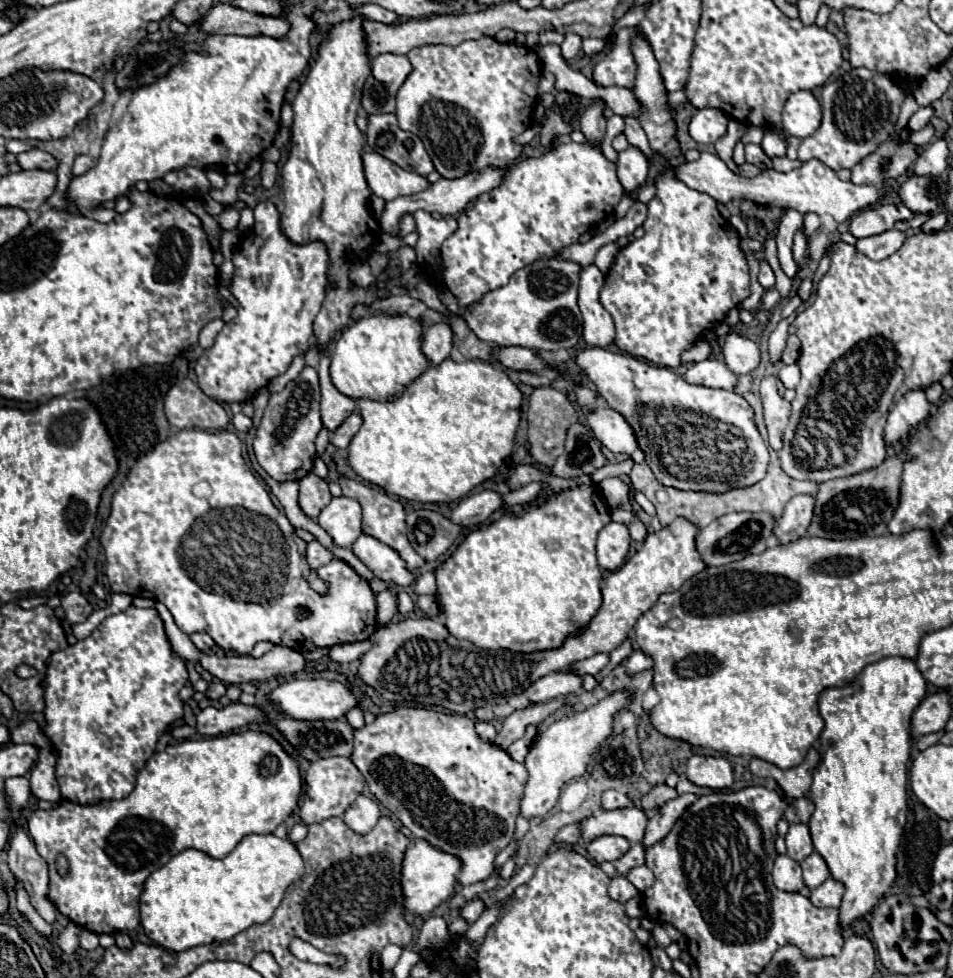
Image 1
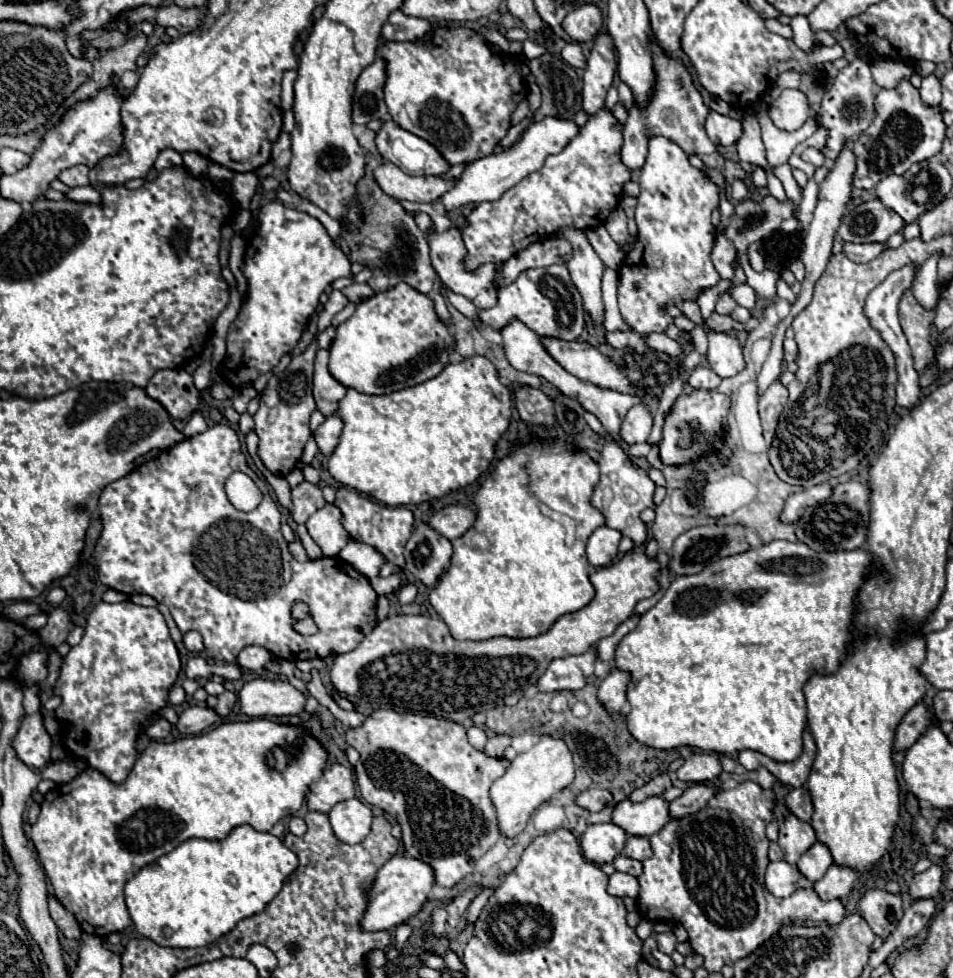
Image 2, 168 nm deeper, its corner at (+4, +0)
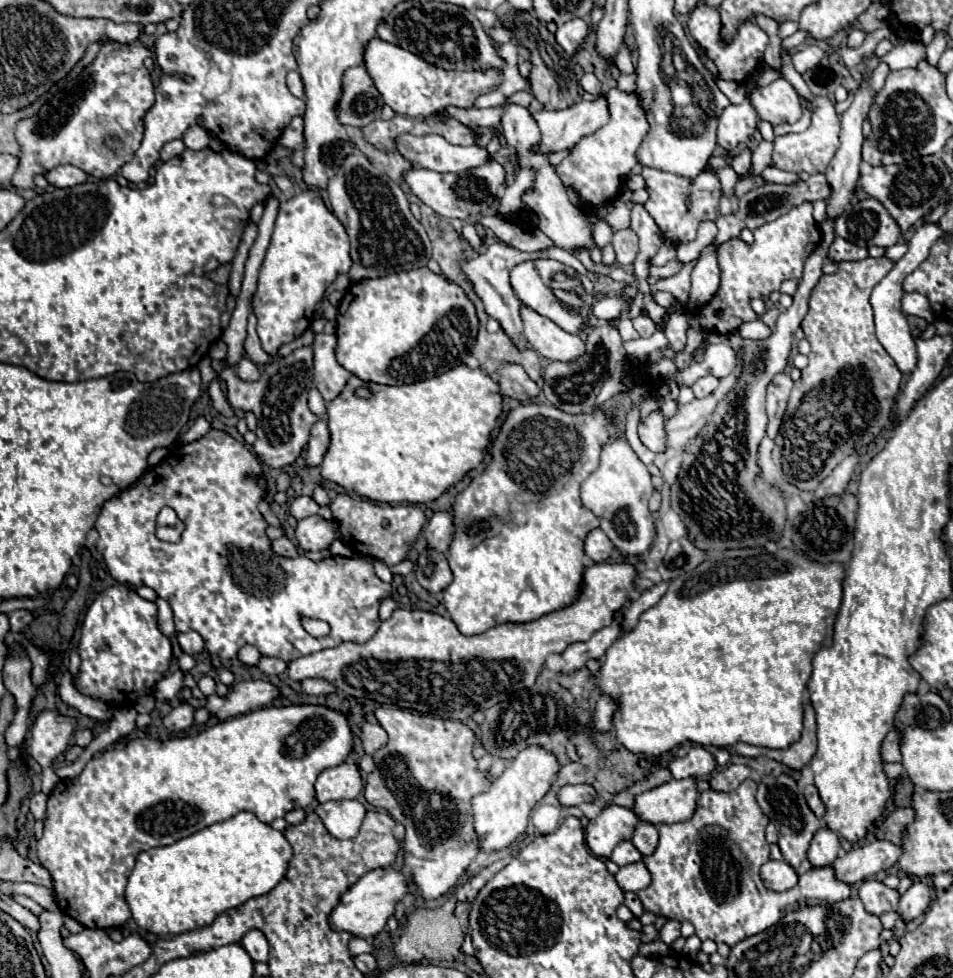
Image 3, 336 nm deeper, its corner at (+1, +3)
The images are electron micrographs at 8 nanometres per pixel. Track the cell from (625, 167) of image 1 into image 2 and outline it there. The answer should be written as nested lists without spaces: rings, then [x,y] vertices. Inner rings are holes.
[[[649,34],[649,46],[653,52],[653,70],[655,70],[655,86],[653,92],[649,96],[649,102],[645,106],[639,106],[633,102],[633,110],[629,110],[629,118],[625,122],[625,144],[621,148],[621,158],[625,162],[625,166],[629,166],[631,170],[643,168],[645,158],[647,158],[647,144],[649,138],[653,136],[663,136],[673,140],[677,146],[681,146],[681,150],[687,156],[693,154],[713,154],[717,148],[711,140],[707,140],[705,134],[705,118],[709,114],[709,106],[703,104],[701,100],[701,92],[695,86],[687,66],[681,62],[681,58],[669,56],[663,52],[663,48],[657,44],[657,40],[653,38],[653,34]]]

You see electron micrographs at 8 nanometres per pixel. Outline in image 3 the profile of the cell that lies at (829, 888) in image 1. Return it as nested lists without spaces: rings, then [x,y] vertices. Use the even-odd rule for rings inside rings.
[[[872,841],[840,855],[832,867],[838,881],[854,885],[878,871],[890,869],[902,855],[902,847],[890,841]]]

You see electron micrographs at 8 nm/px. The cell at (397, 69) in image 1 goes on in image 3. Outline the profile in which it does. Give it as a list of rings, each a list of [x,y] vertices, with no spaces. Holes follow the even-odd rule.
[[[352,67],[344,73],[344,93],[338,103],[338,119],[342,125],[366,127],[380,119],[384,101],[374,87],[366,67]]]

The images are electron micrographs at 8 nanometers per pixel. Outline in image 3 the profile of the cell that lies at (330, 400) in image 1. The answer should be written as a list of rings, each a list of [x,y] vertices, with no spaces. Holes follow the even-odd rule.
[[[318,333],[314,339],[314,387],[320,391],[324,401],[336,399],[346,387],[350,373],[336,363],[334,347],[336,335]]]

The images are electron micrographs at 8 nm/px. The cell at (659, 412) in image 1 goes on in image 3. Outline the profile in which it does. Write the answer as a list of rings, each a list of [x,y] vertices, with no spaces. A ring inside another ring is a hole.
[[[522,307],[522,321],[524,321],[524,335],[534,351],[538,351],[548,361],[562,361],[574,363],[578,357],[586,353],[586,343],[582,337],[566,333],[550,319],[538,315],[536,311]]]

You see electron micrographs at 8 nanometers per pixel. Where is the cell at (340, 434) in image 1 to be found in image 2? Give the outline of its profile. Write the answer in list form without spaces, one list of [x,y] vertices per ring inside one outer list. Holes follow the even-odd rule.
[[[327,416],[327,420],[313,432],[313,438],[315,438],[321,454],[325,454],[325,456],[333,454],[337,442],[339,442],[341,430],[343,430],[341,418],[339,416]]]

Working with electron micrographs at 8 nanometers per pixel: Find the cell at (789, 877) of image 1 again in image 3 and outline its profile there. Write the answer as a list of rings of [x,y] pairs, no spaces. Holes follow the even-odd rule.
[[[768,861],[760,869],[760,877],[772,891],[788,891],[798,883],[796,871],[786,861]]]

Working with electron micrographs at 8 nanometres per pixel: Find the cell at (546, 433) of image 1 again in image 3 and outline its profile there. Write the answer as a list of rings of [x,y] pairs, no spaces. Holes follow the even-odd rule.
[[[504,363],[492,377],[498,381],[502,395],[518,399],[520,403],[524,403],[528,399],[534,399],[540,393],[540,387],[518,365]]]

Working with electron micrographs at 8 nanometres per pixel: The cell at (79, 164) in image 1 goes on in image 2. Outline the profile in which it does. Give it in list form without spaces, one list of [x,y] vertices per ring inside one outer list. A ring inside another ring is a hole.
[[[73,166],[59,174],[59,180],[67,186],[87,186],[89,184],[89,168],[87,166]]]

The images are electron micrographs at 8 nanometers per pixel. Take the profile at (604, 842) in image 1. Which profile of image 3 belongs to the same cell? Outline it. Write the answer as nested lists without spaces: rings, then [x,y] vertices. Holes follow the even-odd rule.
[[[608,805],[586,827],[586,843],[596,857],[610,857],[620,841],[632,839],[634,825],[638,823],[632,809]]]

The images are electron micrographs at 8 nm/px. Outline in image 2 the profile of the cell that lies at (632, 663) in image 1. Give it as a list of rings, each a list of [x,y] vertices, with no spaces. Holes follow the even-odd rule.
[[[611,670],[611,674],[601,682],[597,698],[605,706],[605,710],[609,710],[609,714],[619,714],[625,710],[627,684],[629,684],[629,674],[621,670]]]

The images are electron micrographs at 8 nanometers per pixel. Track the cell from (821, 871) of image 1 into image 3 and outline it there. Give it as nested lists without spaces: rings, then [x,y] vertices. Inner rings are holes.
[[[820,829],[808,849],[808,861],[812,867],[828,867],[834,863],[840,851],[840,839],[830,829]]]

